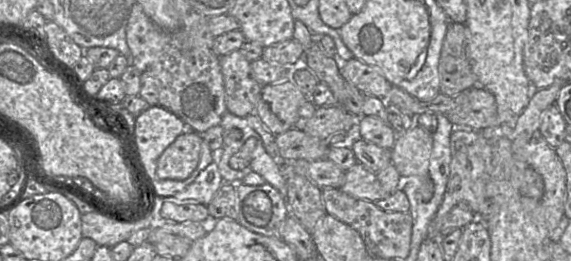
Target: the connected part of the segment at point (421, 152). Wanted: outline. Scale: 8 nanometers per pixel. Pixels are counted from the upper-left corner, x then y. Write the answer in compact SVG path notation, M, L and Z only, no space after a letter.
M420 127L398 131L396 141L391 148L392 165L401 176L423 176L426 180L422 183L422 195L424 201L428 202L434 192L434 183L429 177L430 156L433 149L433 135Z

